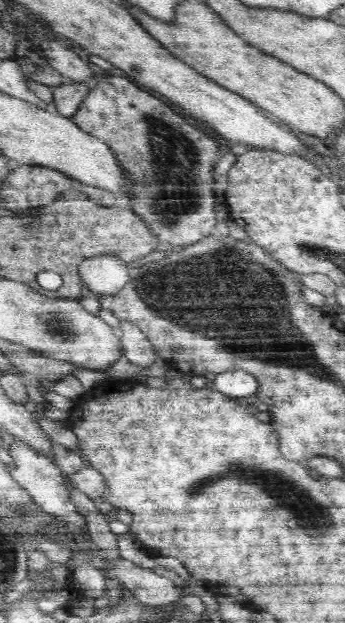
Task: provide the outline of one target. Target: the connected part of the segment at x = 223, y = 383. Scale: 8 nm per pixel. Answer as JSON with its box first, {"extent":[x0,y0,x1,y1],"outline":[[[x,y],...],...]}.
{"extent":[208,370,259,398],"outline":[[[242,370],[222,372],[210,377],[208,385],[232,398],[247,397],[256,394],[259,387],[256,377]]]}

